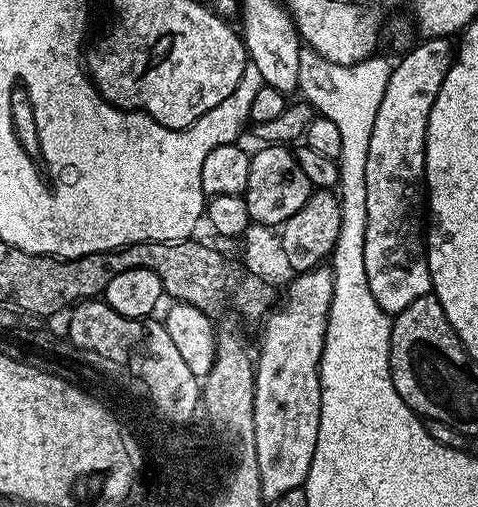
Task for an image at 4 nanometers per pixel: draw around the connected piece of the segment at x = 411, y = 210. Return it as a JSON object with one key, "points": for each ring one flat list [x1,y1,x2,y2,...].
{"points":[[425,38,417,47,406,49,395,62,391,76,387,80,387,92,383,92,383,104,379,104,379,112,375,115,375,128,371,128,371,148,367,152,367,232,363,240,363,256,367,268,367,284,371,288,371,296,375,296,375,304,383,308,390,316,402,314,407,304,415,304,419,296,427,296,433,289,431,272,429,271,429,256,427,253,427,191,425,188,425,141,427,140,427,124,431,116,431,108,435,104,435,96,439,96,439,88,443,88,443,80,453,67,455,46,449,38]]}

